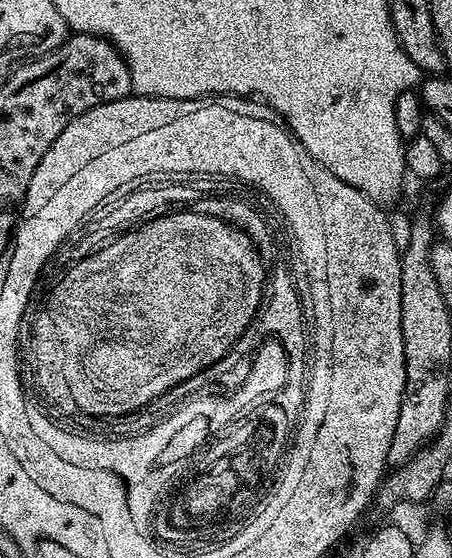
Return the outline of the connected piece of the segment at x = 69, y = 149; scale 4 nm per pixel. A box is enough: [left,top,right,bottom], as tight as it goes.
[16,93,165,230]

